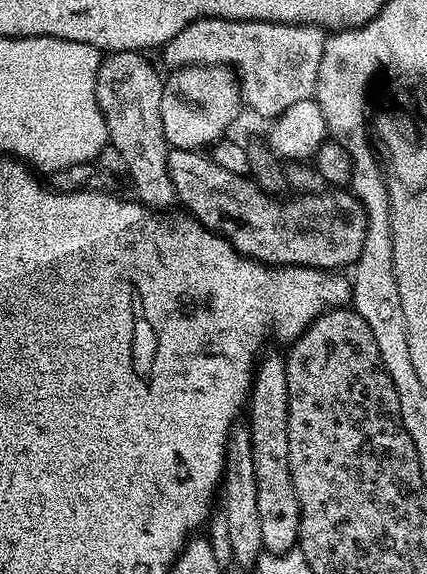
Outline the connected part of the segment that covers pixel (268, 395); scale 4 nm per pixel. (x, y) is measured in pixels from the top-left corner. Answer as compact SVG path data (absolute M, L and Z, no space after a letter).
M283 354L266 355L254 367L252 389L246 404L246 423L252 442L254 477L258 485L258 517L262 524L262 545L269 555L284 555L297 546L300 537L300 502L294 489L294 481L290 477L290 397L286 385L288 361Z

